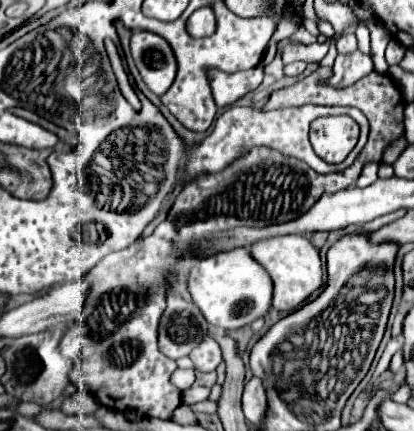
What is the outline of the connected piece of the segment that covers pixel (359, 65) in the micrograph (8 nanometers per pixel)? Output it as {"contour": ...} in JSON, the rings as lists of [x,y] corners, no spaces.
{"contour":[[[360,50],[352,54],[338,54],[332,66],[332,76],[328,76],[324,84],[334,88],[346,88],[350,84],[356,84],[370,70],[374,70],[374,62],[368,54],[362,54]]]}

